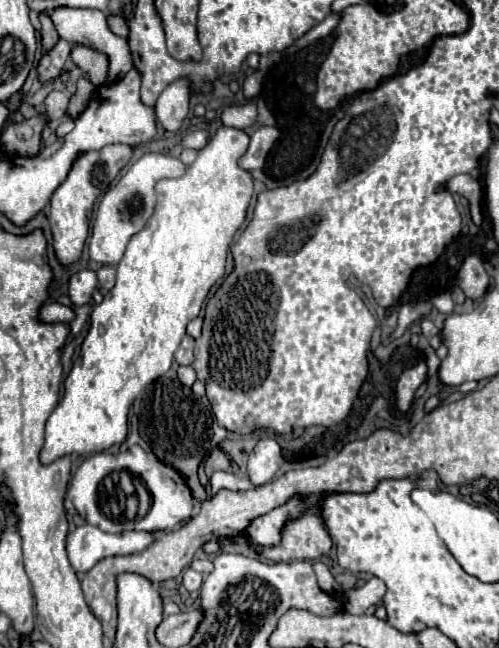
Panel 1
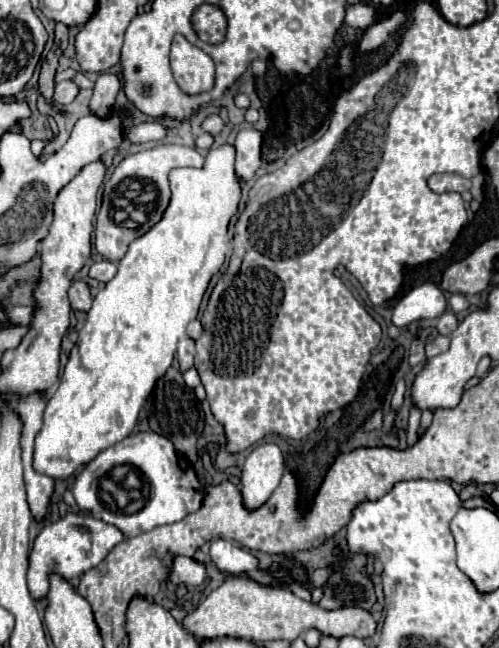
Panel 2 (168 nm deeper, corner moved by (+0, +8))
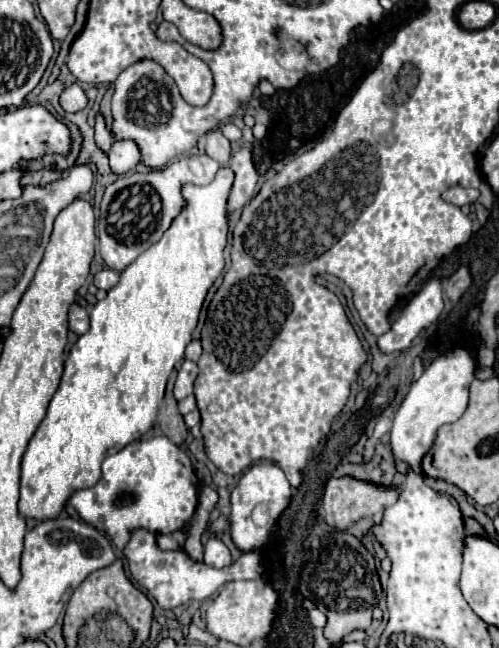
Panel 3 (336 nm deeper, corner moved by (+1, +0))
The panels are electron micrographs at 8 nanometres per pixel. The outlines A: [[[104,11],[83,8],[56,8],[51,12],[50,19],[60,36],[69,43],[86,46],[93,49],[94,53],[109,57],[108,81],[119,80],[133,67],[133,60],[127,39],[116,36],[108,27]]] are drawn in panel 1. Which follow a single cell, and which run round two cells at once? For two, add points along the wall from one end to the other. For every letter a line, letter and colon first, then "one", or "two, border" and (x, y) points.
A: one

